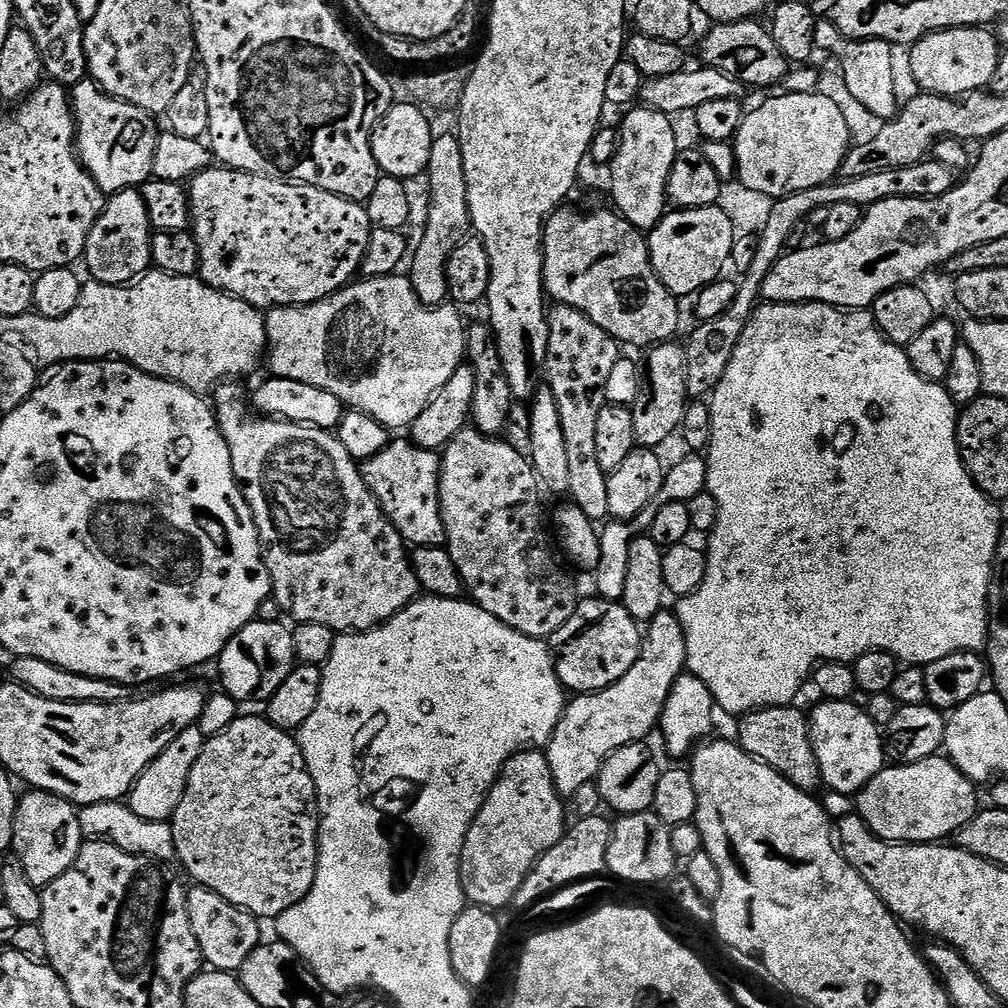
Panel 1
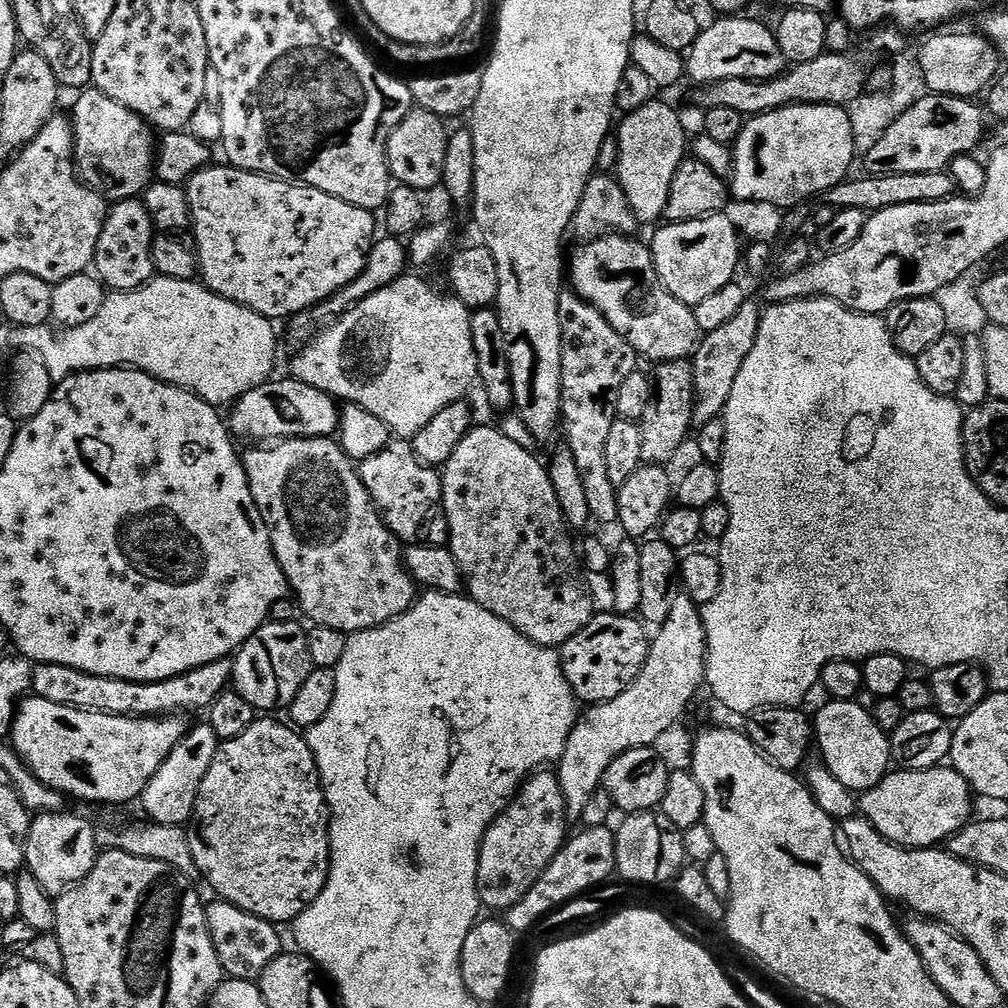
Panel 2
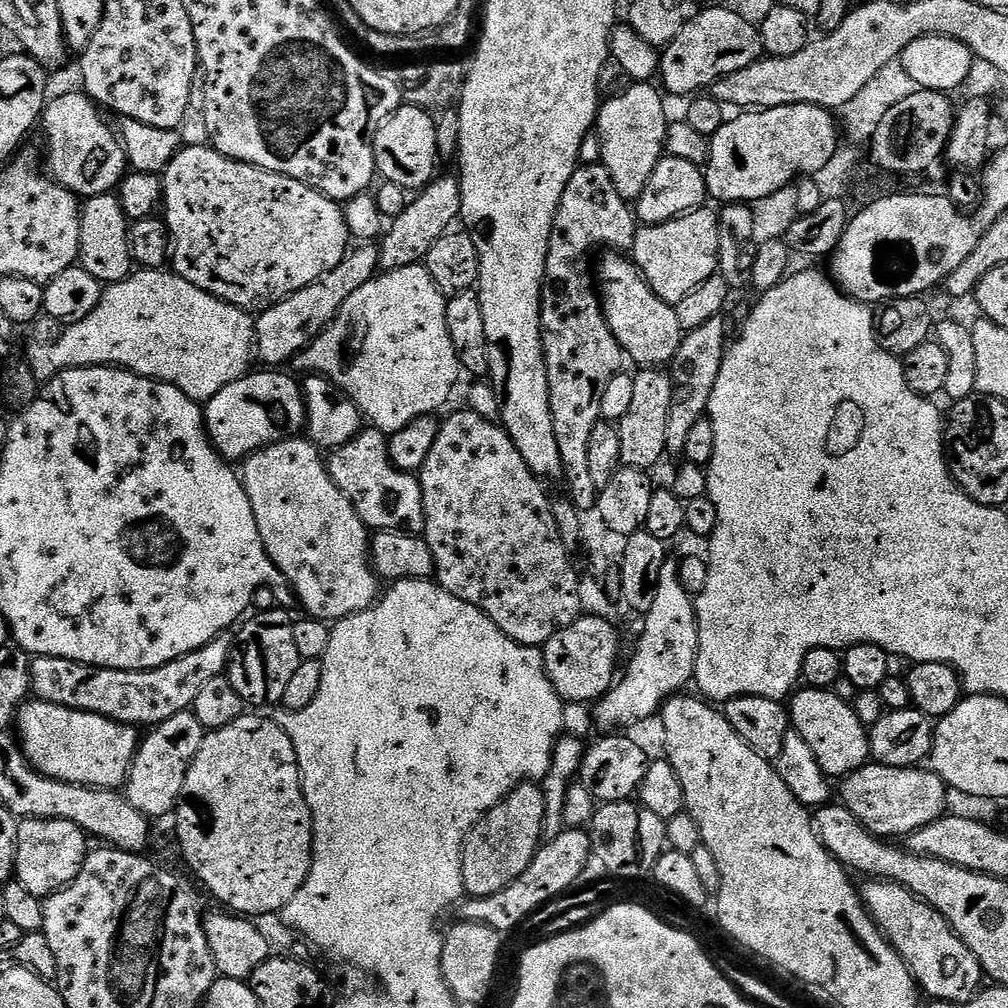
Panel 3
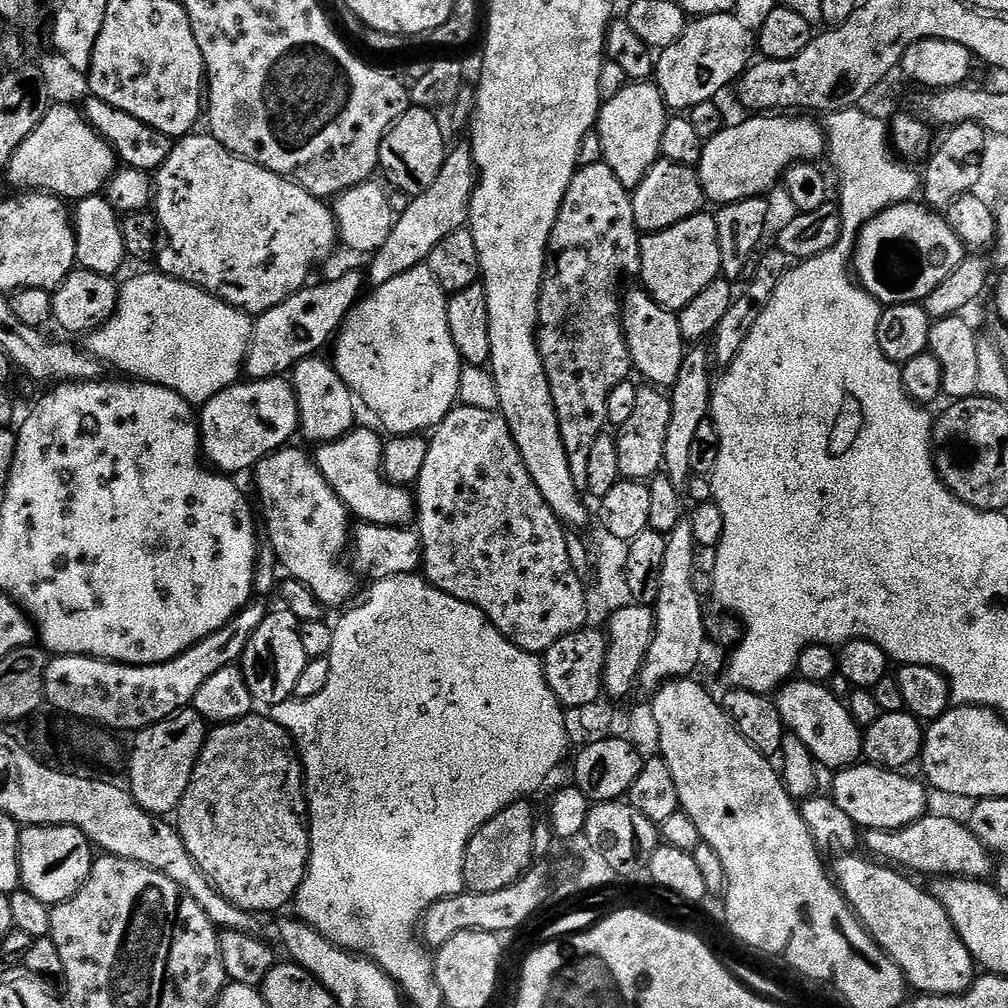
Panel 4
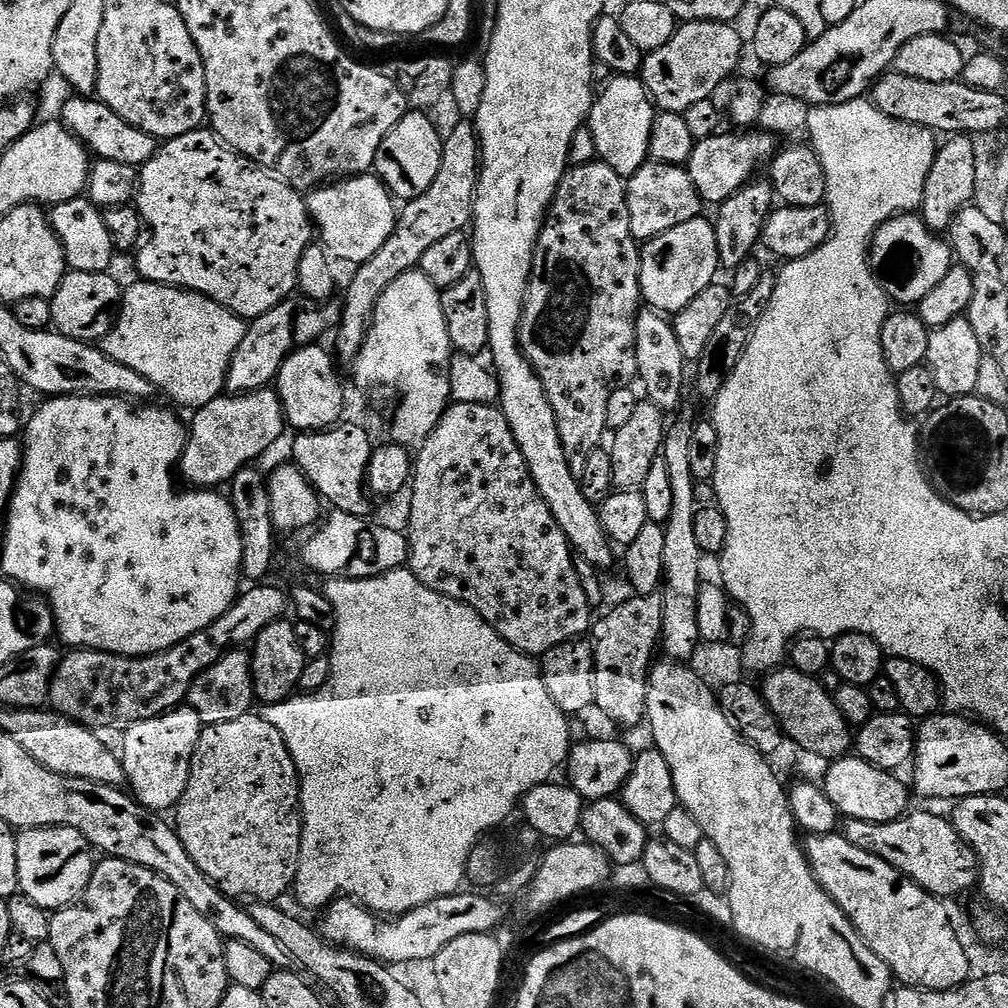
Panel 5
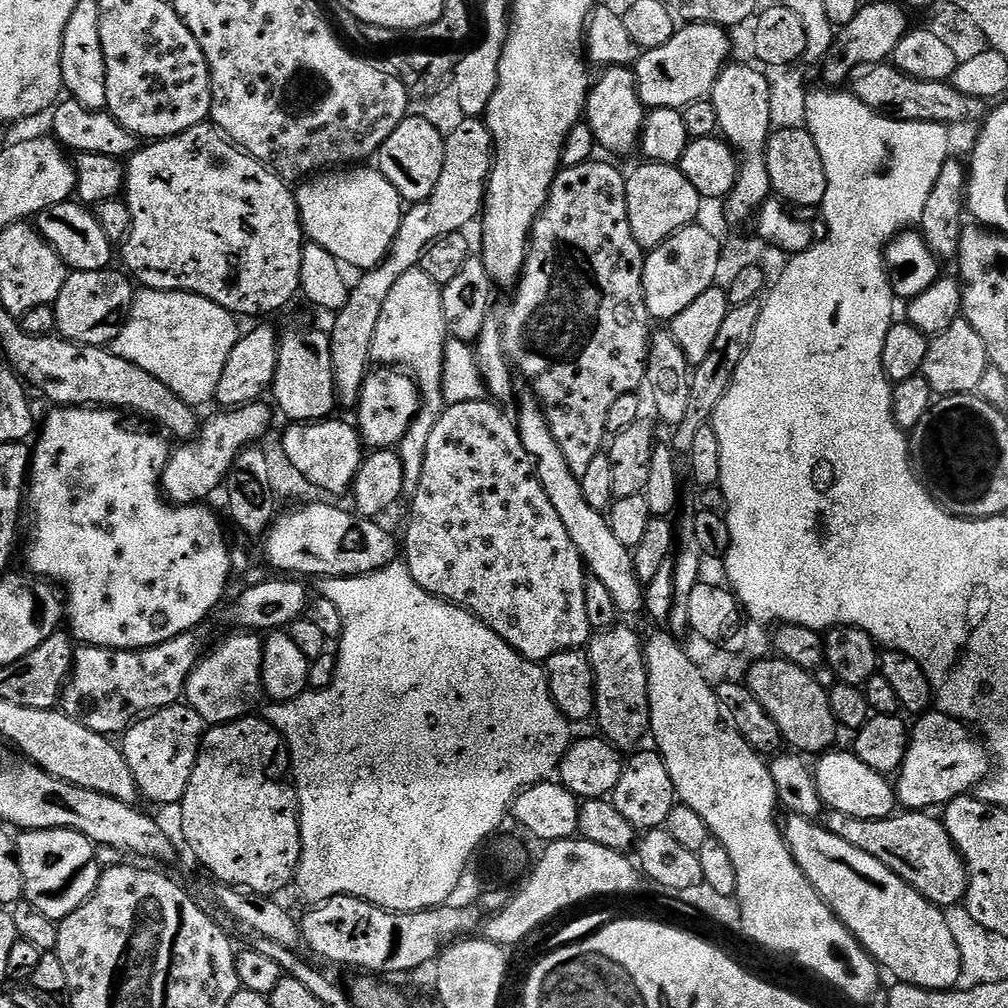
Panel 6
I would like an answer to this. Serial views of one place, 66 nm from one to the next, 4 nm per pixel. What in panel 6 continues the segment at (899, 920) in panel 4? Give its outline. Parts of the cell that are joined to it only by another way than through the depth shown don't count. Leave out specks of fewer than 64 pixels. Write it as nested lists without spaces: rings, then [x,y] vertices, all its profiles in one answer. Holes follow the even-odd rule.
[[[789,815],[787,819],[788,821],[783,821],[782,824],[784,841],[788,844],[790,851],[792,851],[792,857],[798,862],[802,874],[806,874],[806,878],[814,886],[814,890],[830,906],[832,913],[852,931],[854,938],[872,955],[877,965],[884,968],[887,975],[893,981],[901,984],[909,984],[915,988],[924,988],[928,992],[947,992],[955,989],[959,972],[962,970],[962,960],[959,958],[958,945],[954,942],[953,935],[950,934],[949,929],[946,927],[944,909],[940,908],[937,904],[931,904],[926,898],[922,898],[922,894],[918,894],[918,890],[914,890],[914,886],[910,886],[905,880],[898,878],[898,874],[894,874],[889,868],[882,866],[882,862],[878,862],[878,858],[866,854],[866,850],[858,850],[854,846],[850,846],[850,842],[842,842],[842,838],[838,838],[834,833],[829,832],[827,828],[821,826],[819,823],[806,820],[803,816]]]

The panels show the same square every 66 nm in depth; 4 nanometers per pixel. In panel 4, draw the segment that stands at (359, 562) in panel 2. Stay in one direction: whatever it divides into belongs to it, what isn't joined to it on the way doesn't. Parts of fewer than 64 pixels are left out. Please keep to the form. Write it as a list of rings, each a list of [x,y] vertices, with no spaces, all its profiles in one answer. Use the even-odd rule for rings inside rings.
[[[292,447],[271,452],[254,469],[256,492],[268,527],[266,540],[276,551],[279,567],[283,571],[285,568],[291,579],[306,586],[325,609],[343,609],[355,594],[358,583],[357,577],[339,564],[340,555],[343,552],[345,555],[350,544],[350,513],[338,494],[334,494],[330,482],[322,478],[315,459],[302,449]]]

